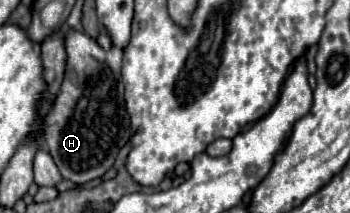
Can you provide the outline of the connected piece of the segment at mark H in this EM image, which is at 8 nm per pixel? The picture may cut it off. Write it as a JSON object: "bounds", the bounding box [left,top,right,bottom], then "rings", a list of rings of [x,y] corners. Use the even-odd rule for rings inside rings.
{"bounds":[44,27,130,183],"rings":[[[72,27],[64,33],[64,47],[68,53],[66,73],[60,93],[46,117],[44,145],[54,157],[64,179],[74,183],[88,183],[100,179],[114,163],[116,153],[130,139],[130,119],[124,105],[122,83],[122,51],[104,51],[92,37]]]}

